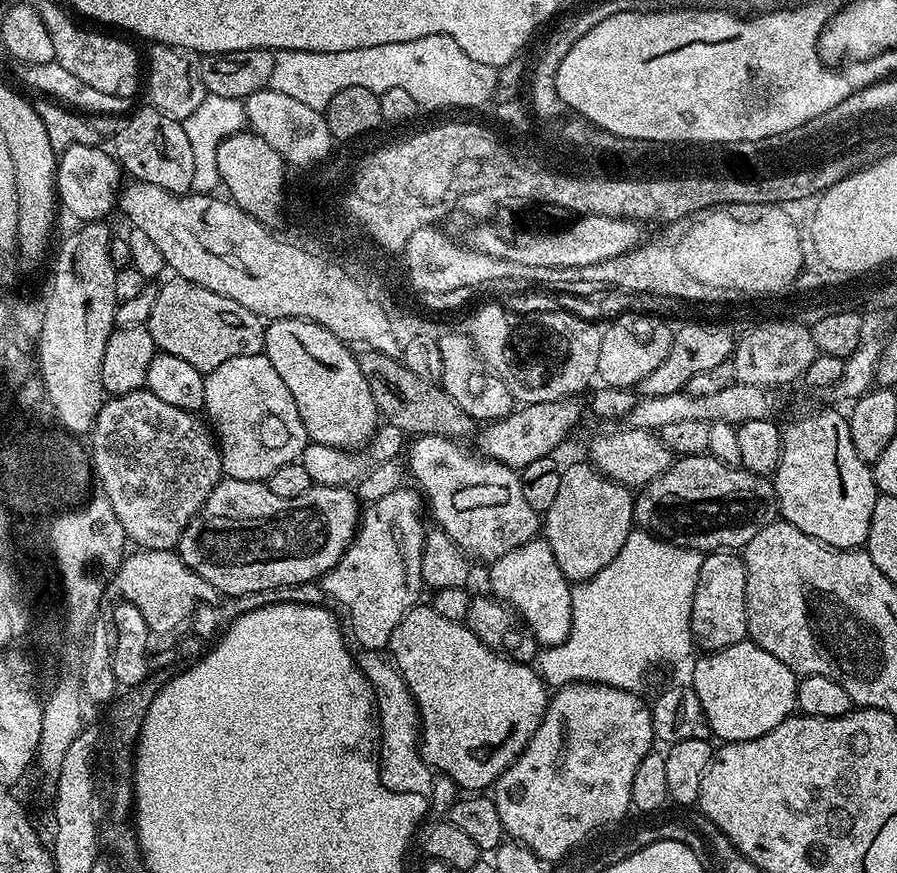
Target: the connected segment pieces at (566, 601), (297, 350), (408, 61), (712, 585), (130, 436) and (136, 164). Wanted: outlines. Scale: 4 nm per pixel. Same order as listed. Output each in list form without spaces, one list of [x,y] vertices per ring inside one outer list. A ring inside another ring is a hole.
[[[537,538],[518,546],[518,550],[510,550],[510,554],[491,561],[489,568],[492,568],[488,572],[491,595],[524,619],[537,645],[555,648],[566,642],[572,625],[573,585],[559,569],[545,539]]]
[[[273,320],[265,327],[263,353],[286,382],[311,442],[360,450],[376,433],[377,406],[352,352],[349,345],[313,320]]]
[[[443,34],[358,50],[276,52],[269,87],[305,106],[324,112],[334,94],[338,94],[338,90],[350,90],[350,86],[366,86],[366,90],[377,94],[386,90],[406,90],[421,109],[476,108],[486,103],[498,87],[498,72],[482,62],[474,62],[454,38]]]
[[[735,551],[709,552],[698,570],[698,586],[694,590],[694,606],[690,614],[692,643],[705,653],[717,652],[745,640],[748,634],[746,618],[746,570],[743,559]]]
[[[147,388],[111,397],[99,411],[90,433],[93,475],[118,514],[125,537],[146,550],[171,550],[179,545],[182,530],[200,512],[206,498],[223,477],[220,447],[211,427],[197,413],[163,402]]]
[[[149,104],[139,105],[125,122],[114,138],[112,149],[121,169],[137,182],[156,184],[178,195],[189,193],[194,177],[194,153],[183,123]]]

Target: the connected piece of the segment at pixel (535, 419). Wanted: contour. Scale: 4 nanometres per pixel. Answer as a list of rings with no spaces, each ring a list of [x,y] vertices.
[[[575,399],[555,400],[517,407],[506,418],[485,423],[475,437],[479,455],[496,460],[507,468],[521,470],[544,457],[551,457],[555,448],[572,432],[580,420],[580,408]]]

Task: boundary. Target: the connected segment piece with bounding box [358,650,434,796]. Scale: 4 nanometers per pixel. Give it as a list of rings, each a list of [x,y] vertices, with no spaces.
[[[364,650],[358,656],[366,679],[375,692],[379,692],[381,711],[384,718],[384,733],[387,743],[384,744],[384,772],[382,786],[402,794],[422,794],[428,796],[432,788],[433,769],[429,768],[420,757],[420,711],[416,708],[414,698],[400,677],[400,672],[391,659],[383,660],[376,650]]]

